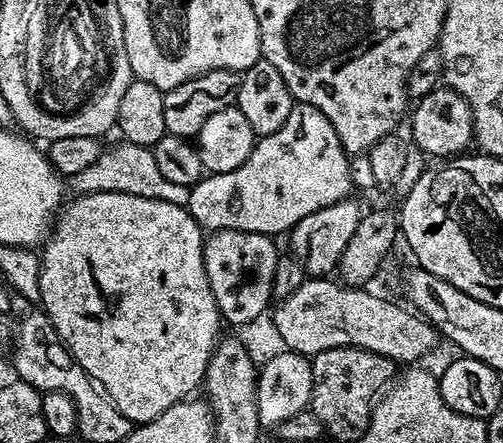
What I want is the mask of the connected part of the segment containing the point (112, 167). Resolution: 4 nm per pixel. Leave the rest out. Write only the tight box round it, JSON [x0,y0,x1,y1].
[67,142,190,207]

